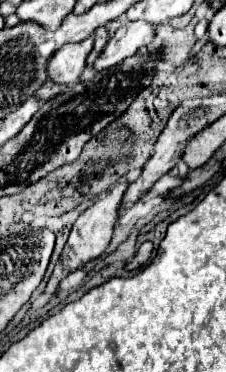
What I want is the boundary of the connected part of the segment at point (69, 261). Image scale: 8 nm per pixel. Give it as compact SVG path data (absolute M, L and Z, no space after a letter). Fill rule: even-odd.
M125 182L113 184L111 190L109 190L105 196L101 196L93 206L89 206L89 208L77 218L77 222L73 224L73 230L71 230L71 234L69 234L69 240L67 240L63 252L61 252L61 258L57 260L55 270L53 270L53 274L51 274L49 282L47 282L45 292L47 292L49 296L53 296L53 294L57 292L59 282L61 282L69 272L77 270L79 266L83 266L83 264L87 264L89 260L95 260L95 258L99 258L99 256L103 254L103 250L107 248L107 244L109 244L111 236L113 236L113 228L115 228L117 218L119 218L119 206L121 206L121 200L123 200L125 190L127 190L127 184L125 184Z

